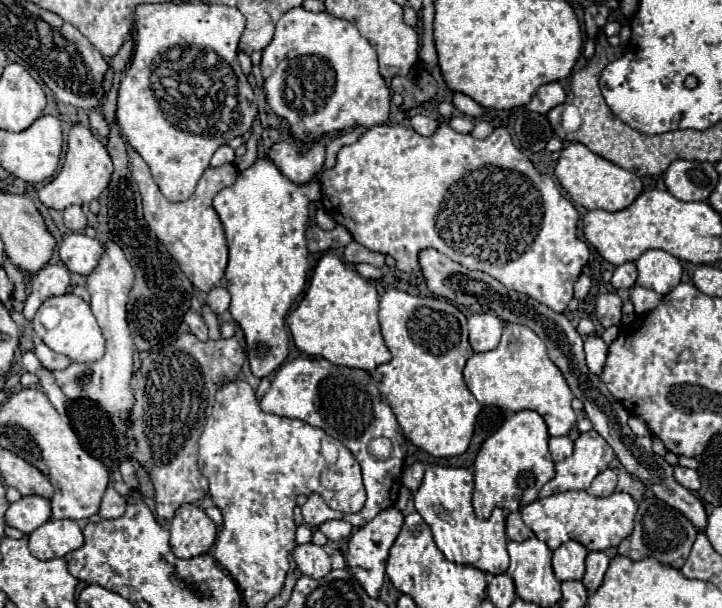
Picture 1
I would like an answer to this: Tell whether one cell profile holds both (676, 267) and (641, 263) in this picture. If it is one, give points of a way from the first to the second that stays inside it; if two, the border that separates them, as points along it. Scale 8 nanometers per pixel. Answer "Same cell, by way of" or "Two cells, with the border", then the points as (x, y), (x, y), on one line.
Same cell, by way of (663, 257)

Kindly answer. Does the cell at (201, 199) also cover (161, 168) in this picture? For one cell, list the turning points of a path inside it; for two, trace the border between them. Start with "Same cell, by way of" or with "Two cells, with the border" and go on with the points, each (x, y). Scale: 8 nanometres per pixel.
Two cells, with the border (134, 153), (138, 153), (146, 161), (156, 184), (160, 187), (160, 192), (172, 202), (188, 200), (194, 193), (206, 168), (210, 167)

